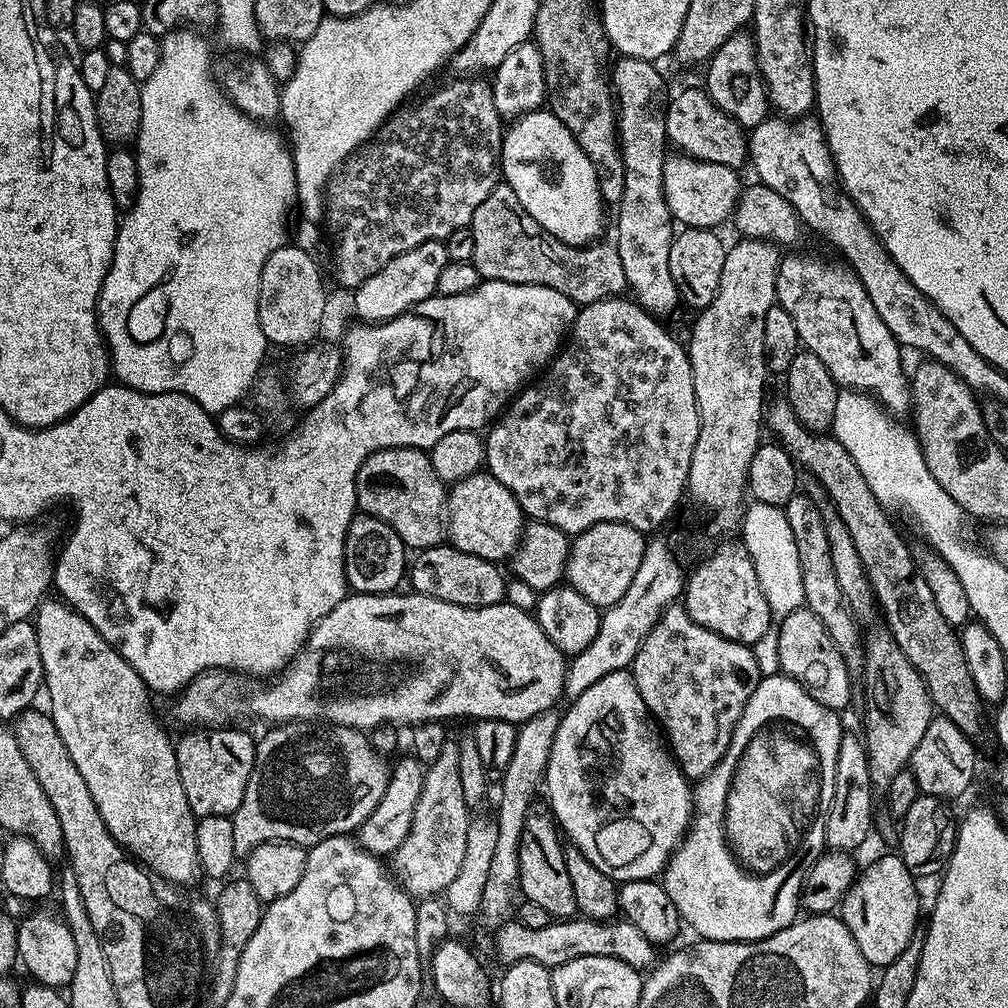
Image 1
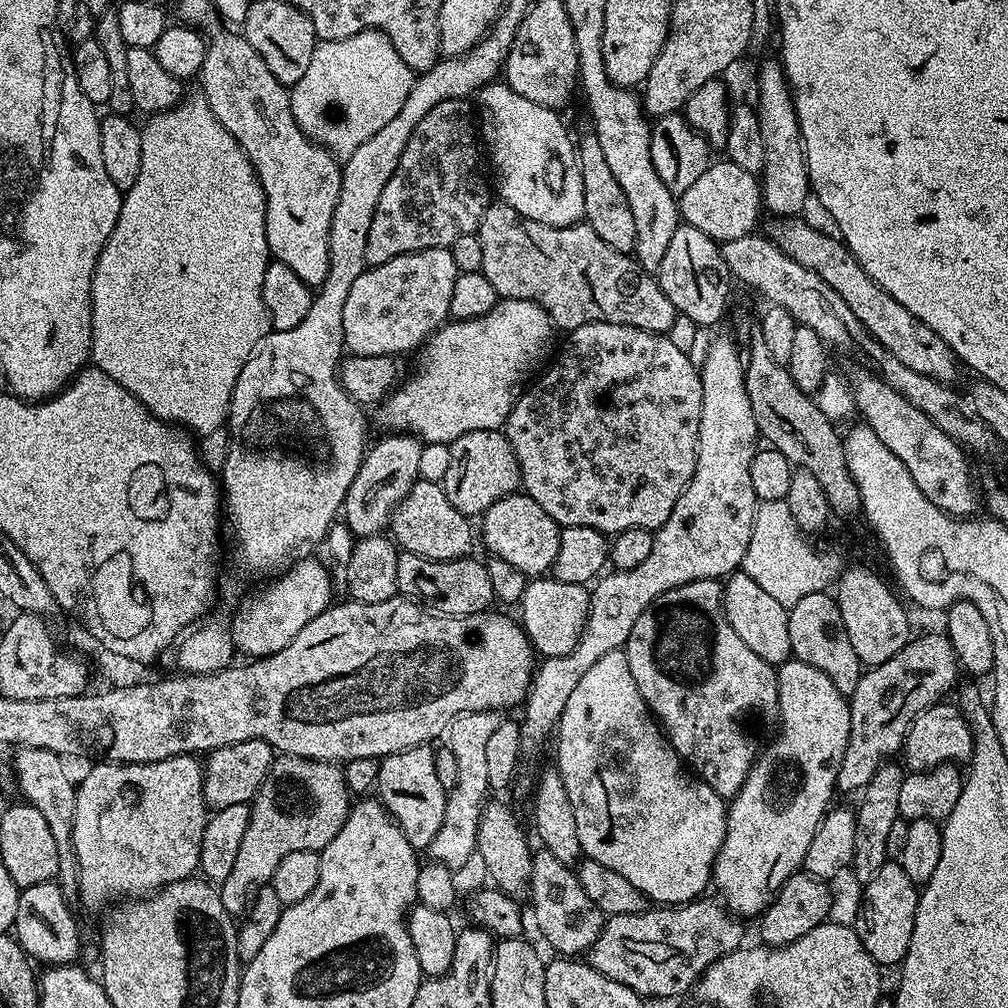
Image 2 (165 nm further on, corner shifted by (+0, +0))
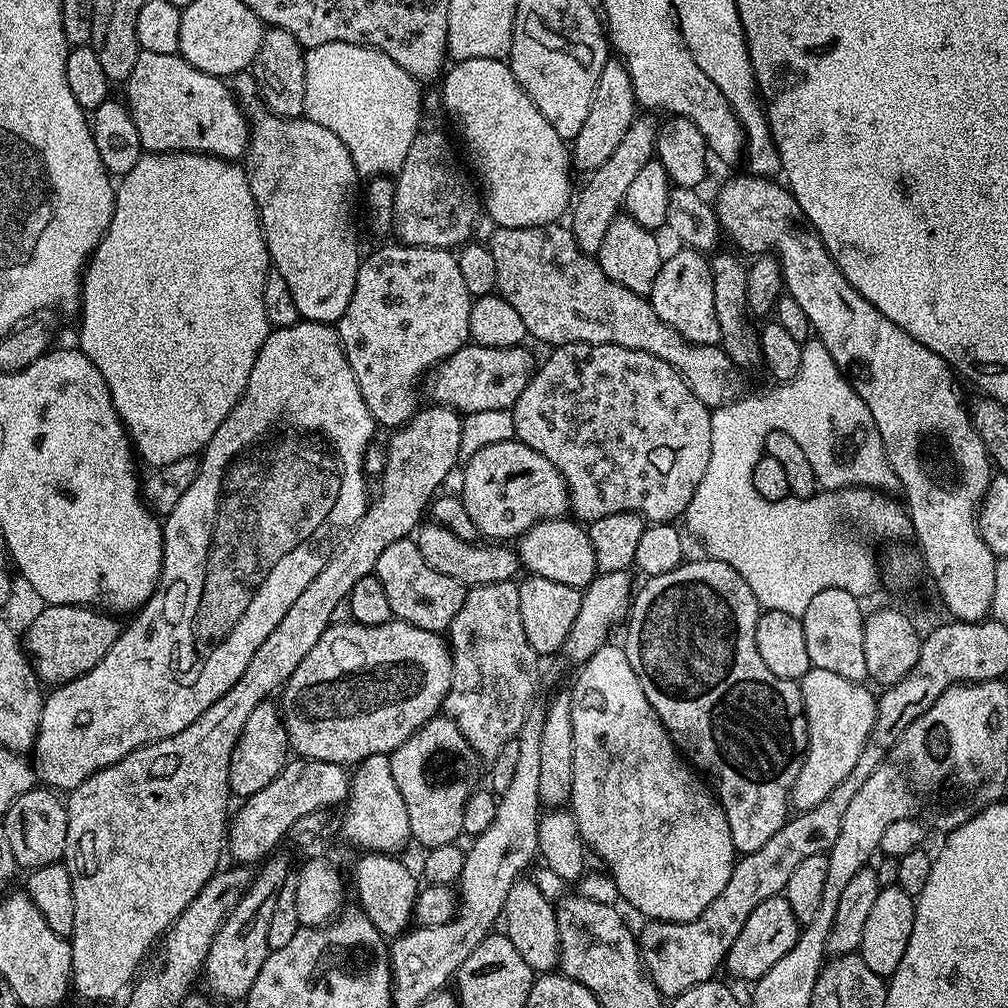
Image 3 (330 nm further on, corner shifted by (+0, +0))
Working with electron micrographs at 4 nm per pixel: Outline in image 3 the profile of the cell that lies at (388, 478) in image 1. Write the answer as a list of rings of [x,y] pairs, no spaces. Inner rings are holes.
[[[421,523],[414,533],[414,539],[418,546],[418,554],[426,558],[431,568],[438,570],[438,574],[446,574],[465,586],[512,580],[515,572],[519,573],[522,568],[519,555],[513,549],[512,552],[508,549],[511,547],[488,546],[492,548],[483,548],[480,542],[458,538],[443,524]]]

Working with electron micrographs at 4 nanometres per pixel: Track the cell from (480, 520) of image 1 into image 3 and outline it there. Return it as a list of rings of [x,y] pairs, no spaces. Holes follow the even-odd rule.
[[[575,519],[540,520],[519,537],[519,544],[518,555],[525,573],[550,578],[554,582],[562,582],[562,586],[574,586],[581,590],[587,588],[589,582],[598,574],[588,529]]]

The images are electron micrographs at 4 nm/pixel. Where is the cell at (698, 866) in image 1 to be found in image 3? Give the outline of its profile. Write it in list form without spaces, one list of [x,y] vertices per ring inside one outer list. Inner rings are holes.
[[[814,667],[798,683],[808,718],[808,753],[798,778],[794,778],[790,804],[793,809],[803,810],[818,806],[854,770],[854,762],[858,762],[858,754],[862,754],[862,746],[876,721],[877,697],[874,692],[872,696],[873,689],[867,683]]]

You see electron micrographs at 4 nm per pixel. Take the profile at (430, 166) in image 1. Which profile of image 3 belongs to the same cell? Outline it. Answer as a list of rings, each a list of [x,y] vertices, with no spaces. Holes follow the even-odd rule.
[[[422,130],[421,132],[419,132],[419,134],[417,134],[417,136],[414,138],[414,142],[410,142],[410,154],[406,154],[406,162],[402,162],[402,166],[400,167],[399,172],[395,173],[395,176],[394,176],[394,183],[396,185],[396,189],[394,190],[394,206],[392,207],[392,222],[394,225],[394,236],[396,236],[395,239],[399,241],[399,243],[409,244],[410,246],[414,246],[415,248],[447,248],[449,250],[452,250],[452,249],[455,249],[457,246],[463,246],[467,244],[469,241],[473,239],[474,234],[472,234],[472,231],[474,231],[476,228],[476,219],[478,219],[479,216],[482,216],[482,200],[481,200],[481,197],[478,195],[477,189],[474,187],[474,184],[473,184],[474,189],[472,189],[472,184],[470,181],[468,181],[469,173],[466,171],[466,168],[465,168],[465,172],[466,173],[464,173],[463,166],[460,165],[459,158],[456,157],[455,150],[452,149],[451,142],[448,141],[447,138],[444,137],[442,133],[428,132],[428,130]]]

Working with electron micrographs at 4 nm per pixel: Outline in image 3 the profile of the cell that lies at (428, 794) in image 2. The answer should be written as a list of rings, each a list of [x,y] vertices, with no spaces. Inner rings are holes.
[[[444,714],[433,716],[390,754],[390,770],[394,774],[394,782],[398,782],[402,802],[406,802],[406,814],[410,814],[411,839],[415,843],[417,840],[421,849],[455,844],[461,839],[462,810],[477,787],[476,764],[478,757],[470,742],[466,742],[462,730],[458,730],[458,726]]]

